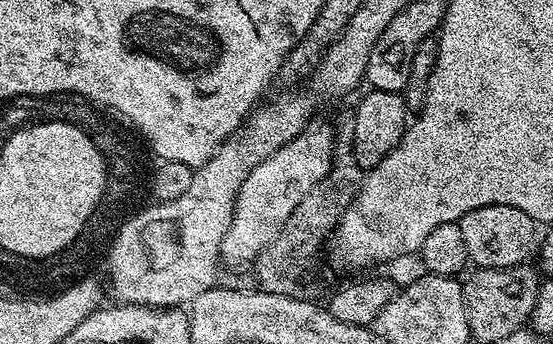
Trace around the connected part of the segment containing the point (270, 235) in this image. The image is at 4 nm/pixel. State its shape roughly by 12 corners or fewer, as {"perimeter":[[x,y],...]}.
{"perimeter":[[310,127],[237,192],[222,262],[252,266],[329,174],[334,130]]}

